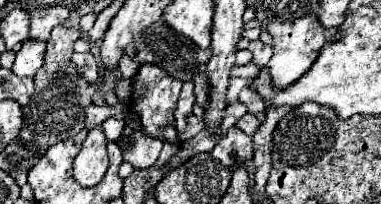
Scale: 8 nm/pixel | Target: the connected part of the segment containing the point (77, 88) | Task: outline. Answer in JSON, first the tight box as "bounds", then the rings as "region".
{"bounds":[19,26,95,150],"region":[[[55,26],[47,42],[45,64],[35,74],[35,94],[31,102],[23,106],[23,128],[19,132],[19,138],[27,142],[37,142],[41,150],[47,150],[59,140],[67,140],[73,134],[77,134],[81,128],[85,128],[83,110],[85,106],[91,104],[95,88],[89,82],[85,82],[71,64],[73,44],[77,38],[81,38],[79,30]]]}

